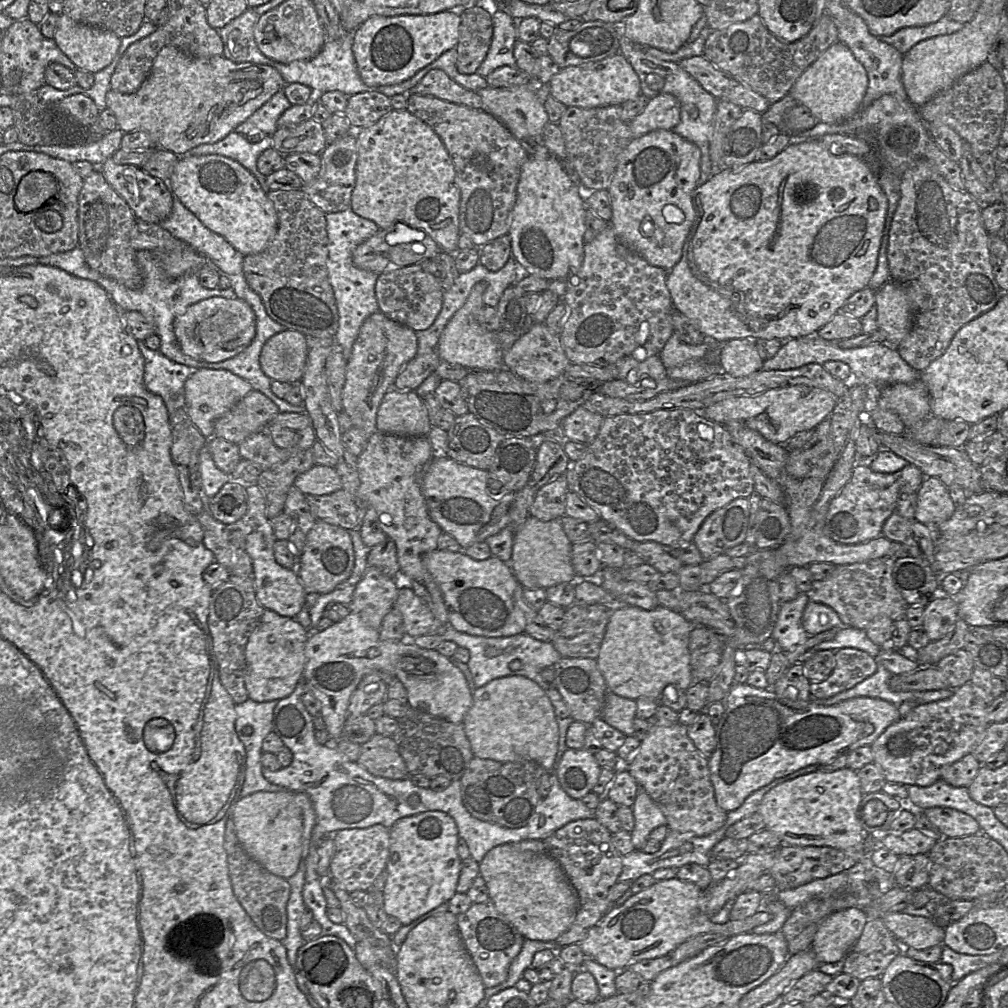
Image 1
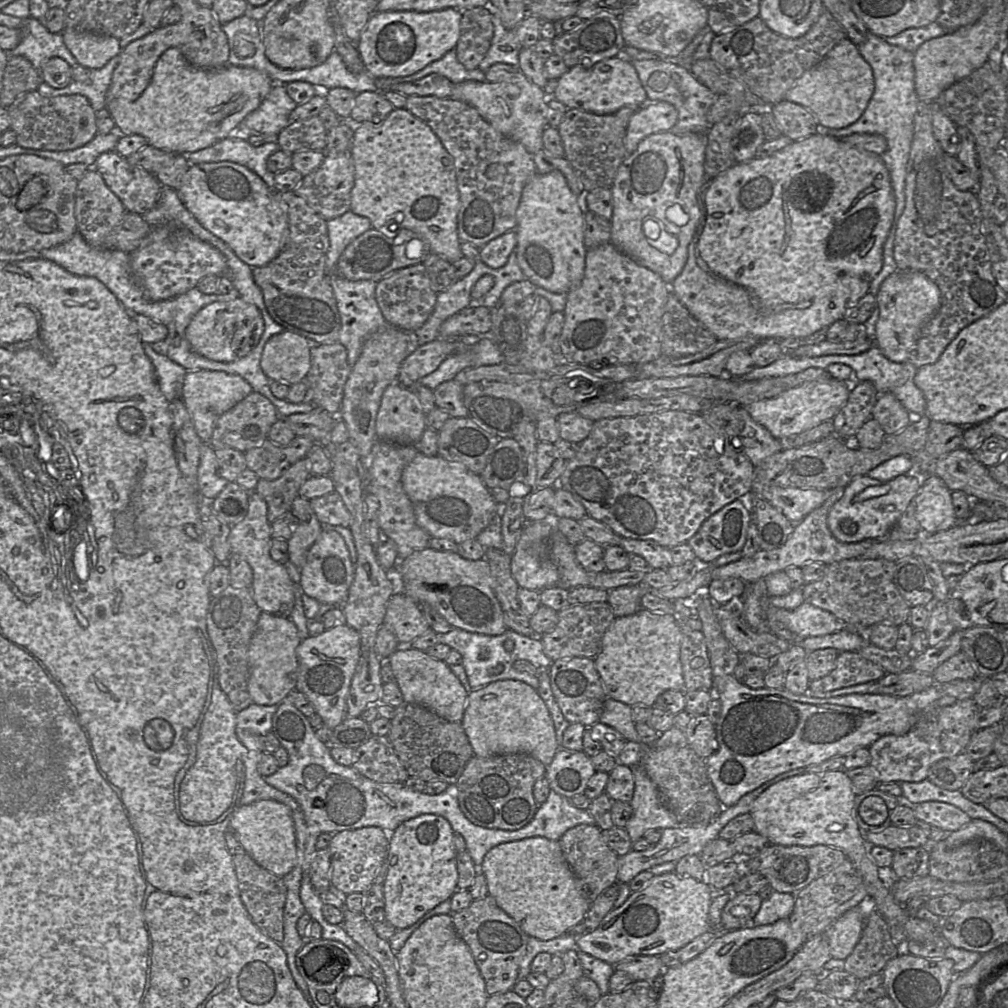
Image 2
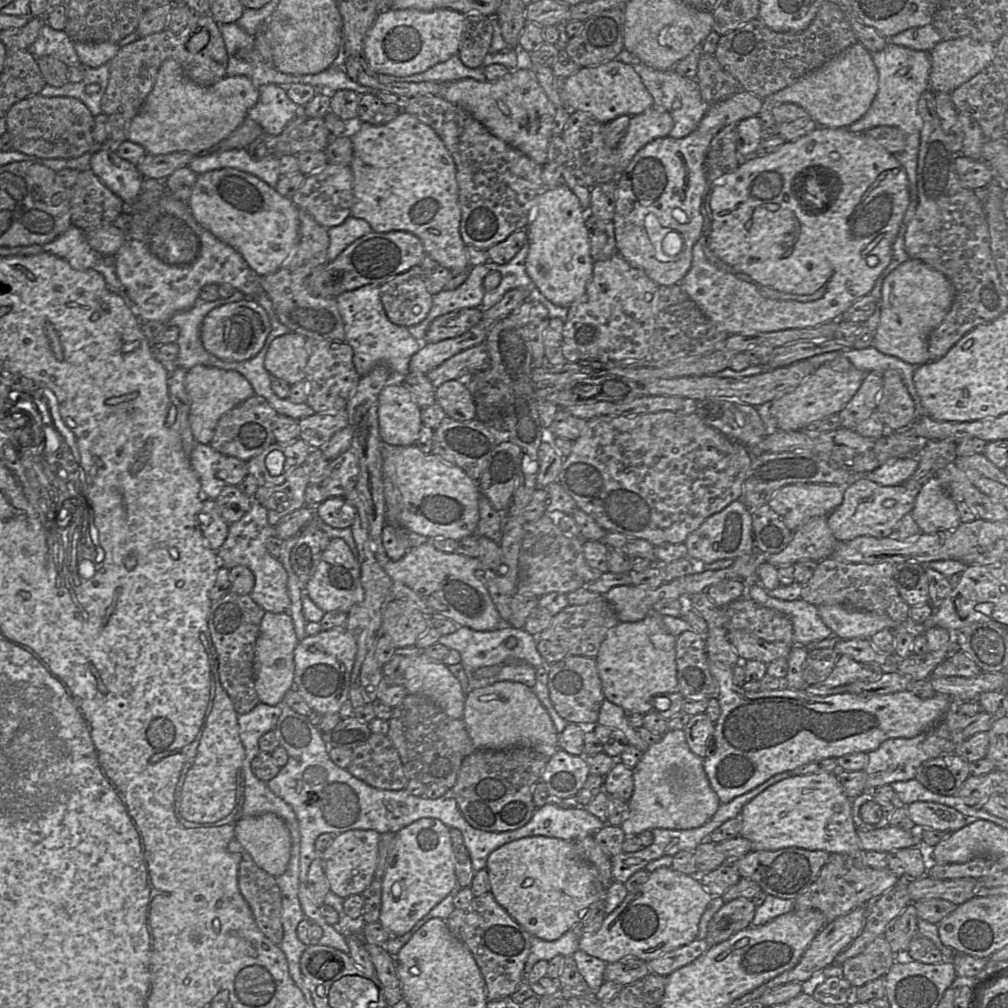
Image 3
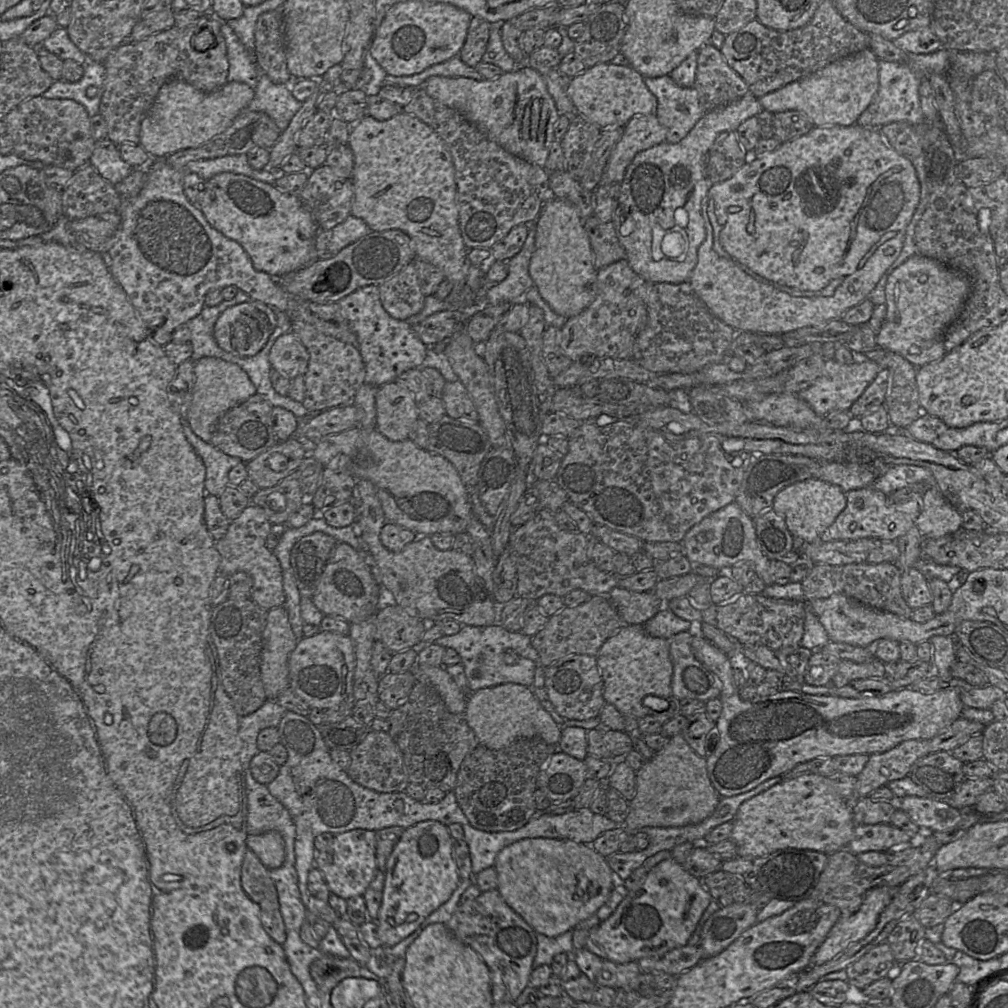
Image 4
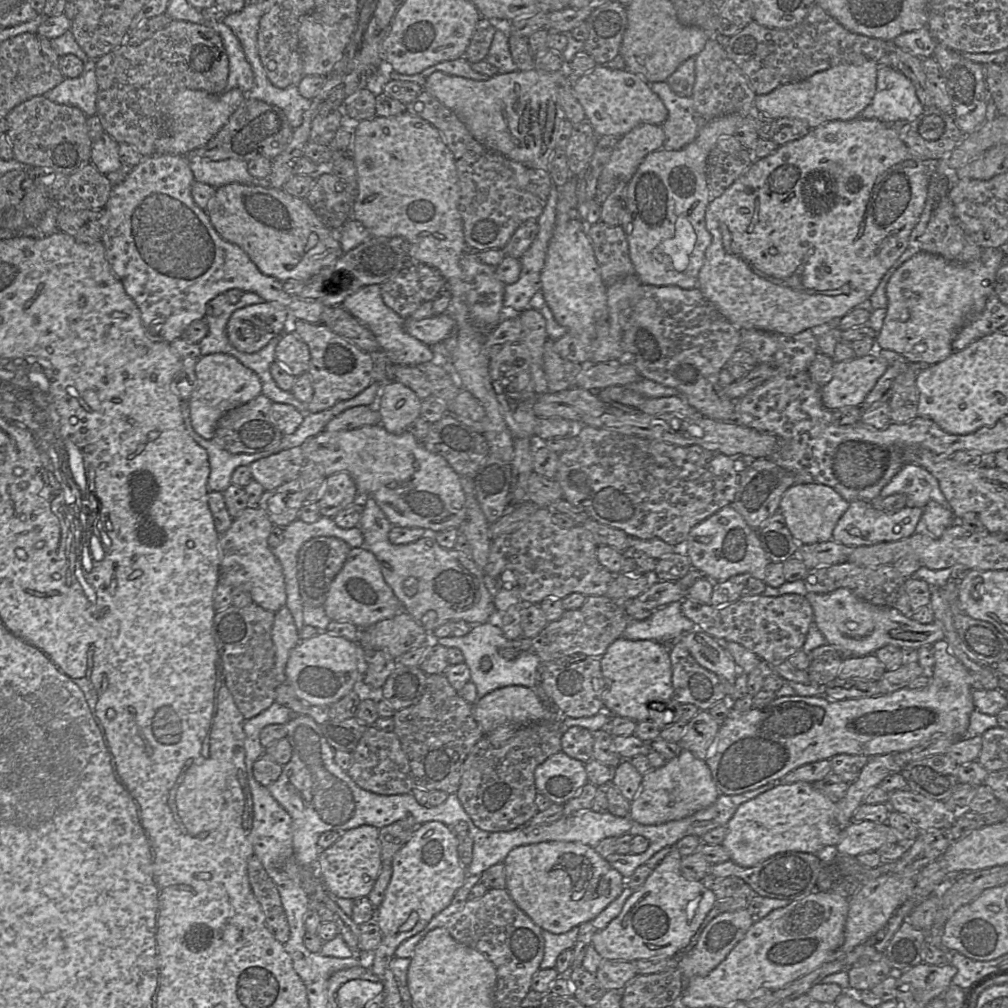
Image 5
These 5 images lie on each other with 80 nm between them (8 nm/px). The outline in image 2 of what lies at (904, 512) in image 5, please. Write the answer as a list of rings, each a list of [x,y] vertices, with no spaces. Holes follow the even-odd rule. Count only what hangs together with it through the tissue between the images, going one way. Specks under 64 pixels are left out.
[[[916,473],[900,475],[881,482],[862,475],[854,478],[841,492],[827,516],[827,526],[840,542],[855,543],[866,539],[884,539],[898,519],[914,502],[921,488],[921,477]]]

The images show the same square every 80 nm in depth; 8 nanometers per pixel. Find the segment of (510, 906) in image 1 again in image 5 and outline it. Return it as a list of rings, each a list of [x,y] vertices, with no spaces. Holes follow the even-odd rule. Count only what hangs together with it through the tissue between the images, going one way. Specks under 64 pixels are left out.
[[[549,841],[513,849],[504,861],[506,890],[516,905],[542,930],[563,934],[595,919],[625,888],[625,878],[597,851],[580,842]]]

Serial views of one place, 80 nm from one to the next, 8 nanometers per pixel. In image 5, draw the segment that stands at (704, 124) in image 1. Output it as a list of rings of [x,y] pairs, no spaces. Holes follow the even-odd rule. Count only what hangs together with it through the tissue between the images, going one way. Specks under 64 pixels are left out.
[[[666,81],[651,83],[650,88],[659,96],[668,111],[667,119],[661,125],[665,134],[663,148],[684,148],[694,141],[700,128],[709,120],[704,119],[694,109],[692,97],[676,94]]]

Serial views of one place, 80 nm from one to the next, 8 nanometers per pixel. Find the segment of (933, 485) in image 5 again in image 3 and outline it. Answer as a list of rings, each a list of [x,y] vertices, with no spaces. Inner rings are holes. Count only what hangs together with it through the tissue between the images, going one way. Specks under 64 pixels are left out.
[[[916,457],[898,458],[888,461],[864,477],[881,486],[898,486],[905,484],[915,473],[917,467]]]

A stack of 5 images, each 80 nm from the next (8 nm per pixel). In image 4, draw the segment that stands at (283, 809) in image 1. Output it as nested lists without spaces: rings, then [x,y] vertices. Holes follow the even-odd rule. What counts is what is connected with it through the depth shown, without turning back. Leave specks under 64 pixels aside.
[[[277,831],[248,834],[246,844],[266,868],[276,869],[282,866],[285,860],[285,843]]]

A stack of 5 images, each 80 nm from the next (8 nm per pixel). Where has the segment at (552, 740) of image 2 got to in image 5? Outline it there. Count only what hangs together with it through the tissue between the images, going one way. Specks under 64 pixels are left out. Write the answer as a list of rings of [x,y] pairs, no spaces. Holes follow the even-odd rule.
[[[511,685],[491,691],[473,705],[473,716],[494,747],[500,747],[521,727],[543,720],[561,719],[555,707],[544,704],[536,692],[525,686]]]

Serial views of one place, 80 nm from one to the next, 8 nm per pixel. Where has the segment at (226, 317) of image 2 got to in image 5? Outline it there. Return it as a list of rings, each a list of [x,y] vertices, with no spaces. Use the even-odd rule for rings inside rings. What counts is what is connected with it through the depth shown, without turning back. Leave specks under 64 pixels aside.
[[[278,302],[252,304],[235,310],[227,323],[229,342],[239,351],[255,353],[289,327],[289,310]]]

